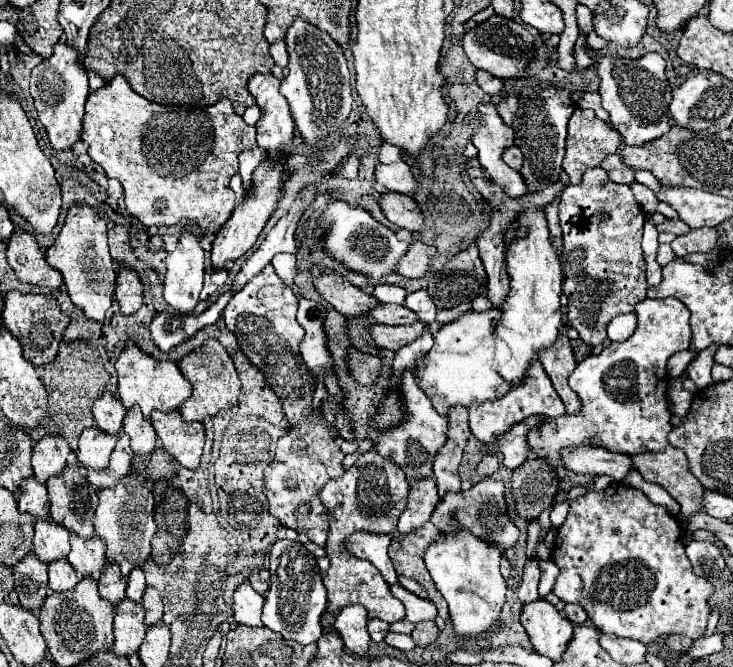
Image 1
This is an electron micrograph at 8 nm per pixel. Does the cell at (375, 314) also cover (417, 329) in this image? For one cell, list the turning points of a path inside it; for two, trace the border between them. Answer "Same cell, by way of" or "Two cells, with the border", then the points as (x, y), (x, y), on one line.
Two cells, with the border (370, 324), (399, 326), (418, 322)

